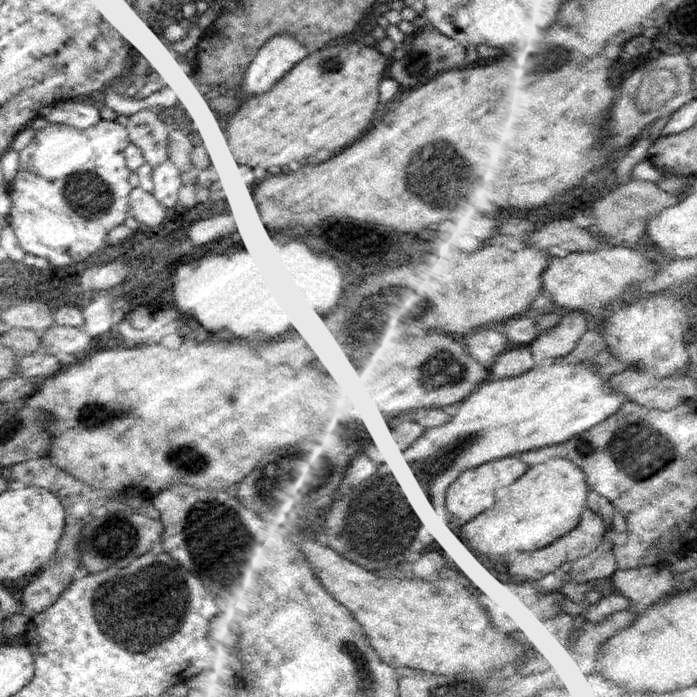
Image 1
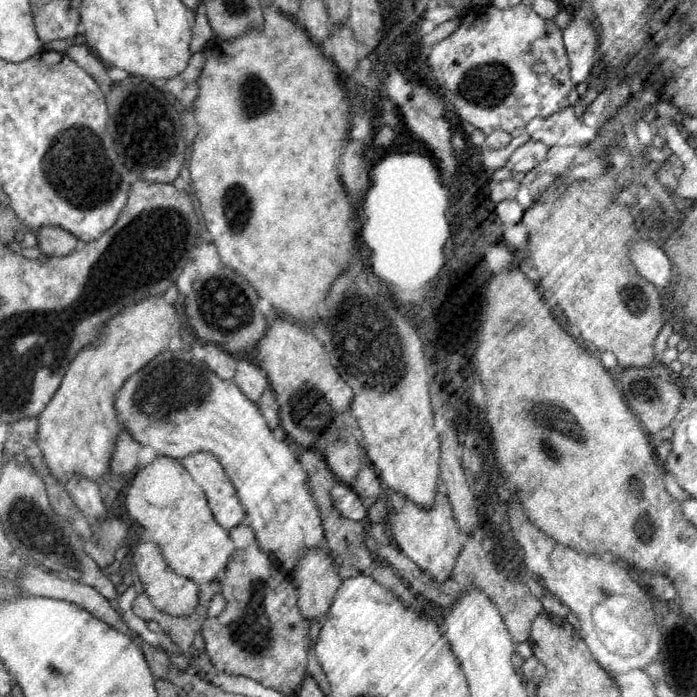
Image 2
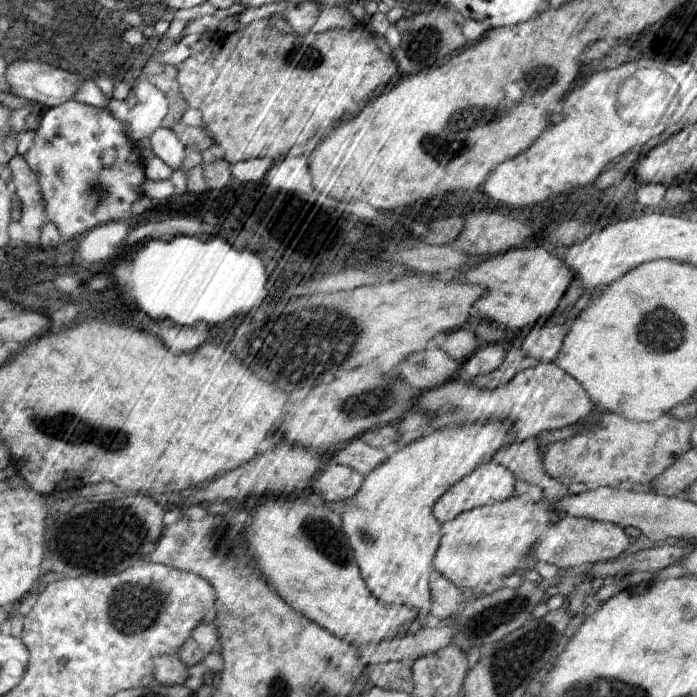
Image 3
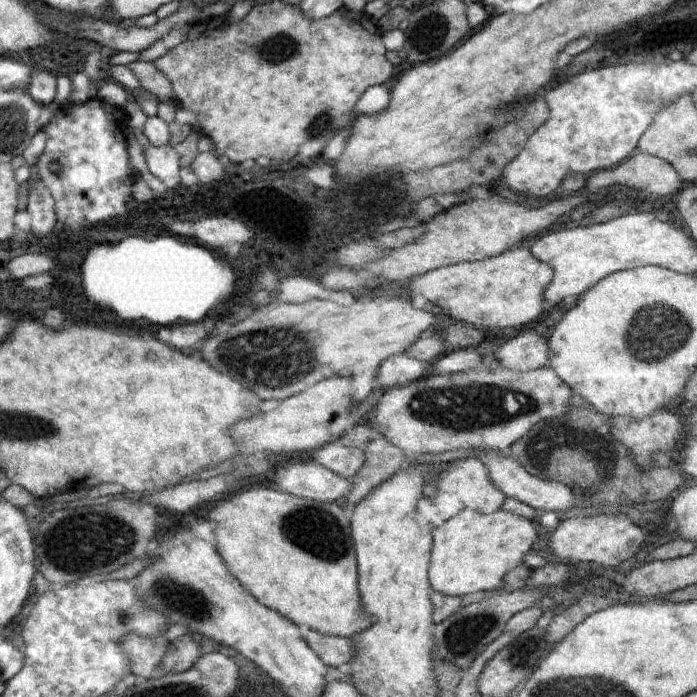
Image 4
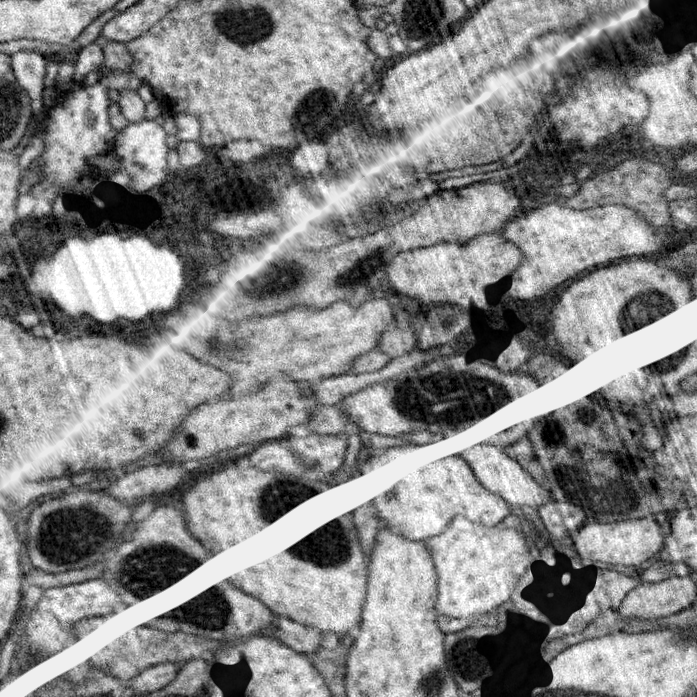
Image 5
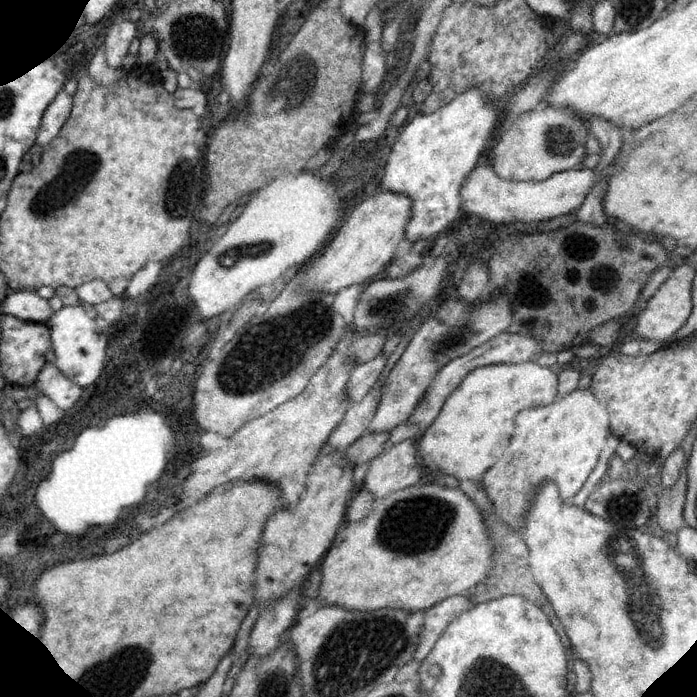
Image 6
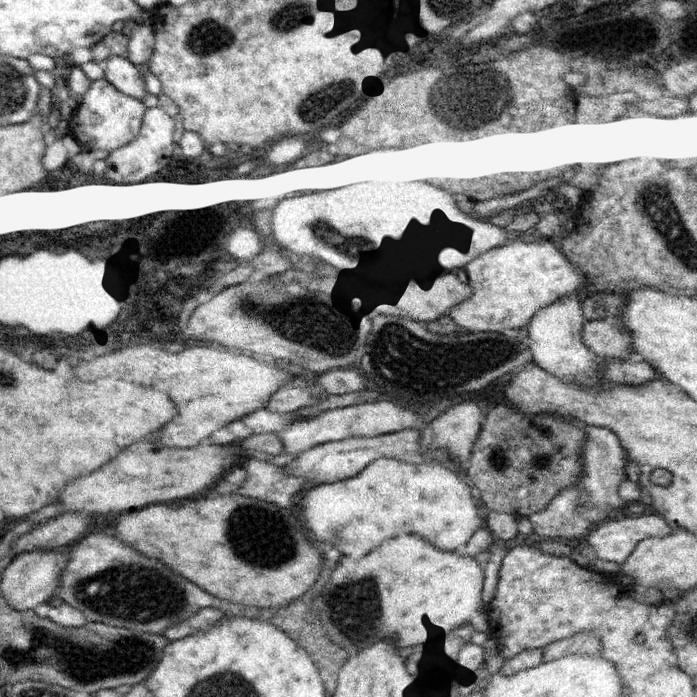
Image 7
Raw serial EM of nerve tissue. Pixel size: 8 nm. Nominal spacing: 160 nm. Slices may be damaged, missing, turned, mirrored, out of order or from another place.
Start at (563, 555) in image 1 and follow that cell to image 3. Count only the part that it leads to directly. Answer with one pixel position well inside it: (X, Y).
(570, 541)

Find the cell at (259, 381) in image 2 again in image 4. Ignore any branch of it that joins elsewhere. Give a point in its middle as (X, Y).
(346, 462)

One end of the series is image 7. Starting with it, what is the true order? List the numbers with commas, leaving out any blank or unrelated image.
7, 6, 5, 4, 3, 2, 1

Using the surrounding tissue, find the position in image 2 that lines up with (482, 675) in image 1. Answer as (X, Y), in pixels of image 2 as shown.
(33, 512)

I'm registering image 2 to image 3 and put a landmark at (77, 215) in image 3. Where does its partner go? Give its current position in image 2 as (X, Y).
(460, 67)

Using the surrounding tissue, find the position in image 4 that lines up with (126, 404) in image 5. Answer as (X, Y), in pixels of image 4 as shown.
(129, 420)

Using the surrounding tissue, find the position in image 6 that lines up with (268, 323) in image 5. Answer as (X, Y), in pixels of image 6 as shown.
(283, 393)

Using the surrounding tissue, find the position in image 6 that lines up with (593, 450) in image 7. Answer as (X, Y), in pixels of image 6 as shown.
(588, 251)

